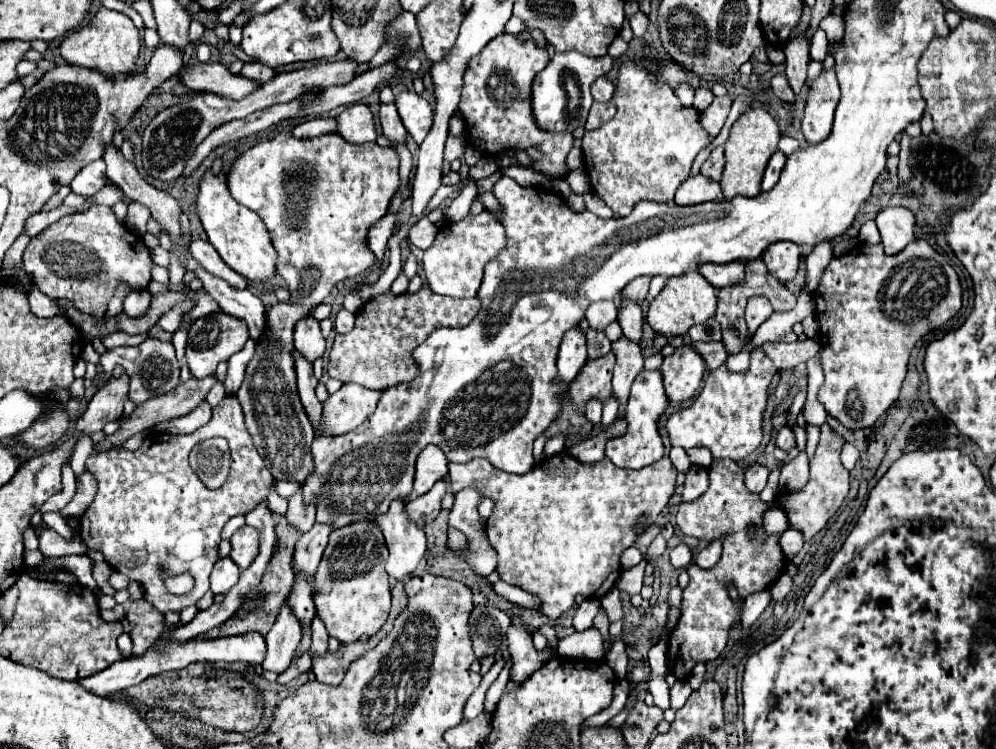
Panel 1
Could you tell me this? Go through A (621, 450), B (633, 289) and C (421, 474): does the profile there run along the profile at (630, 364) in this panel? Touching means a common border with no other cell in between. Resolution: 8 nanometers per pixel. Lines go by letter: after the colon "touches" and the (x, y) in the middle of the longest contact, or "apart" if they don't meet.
A: touches (629, 391)
B: apart
C: apart

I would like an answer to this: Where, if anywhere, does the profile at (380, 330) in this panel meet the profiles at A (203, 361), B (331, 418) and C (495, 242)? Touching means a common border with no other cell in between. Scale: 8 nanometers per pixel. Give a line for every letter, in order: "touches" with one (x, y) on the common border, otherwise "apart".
A: apart
B: touches (362, 386)
C: touches (446, 294)

